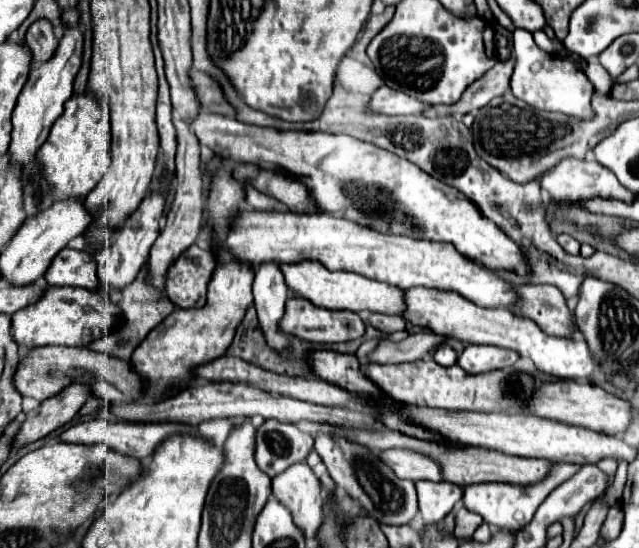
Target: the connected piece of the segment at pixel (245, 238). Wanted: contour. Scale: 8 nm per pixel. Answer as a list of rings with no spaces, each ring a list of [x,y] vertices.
[[[243,211],[233,225],[225,247],[255,267],[263,261],[319,261],[331,271],[355,271],[369,279],[379,279],[389,285],[393,283],[401,289],[435,287],[457,291],[481,307],[509,307],[515,301],[509,283],[503,283],[493,271],[459,255],[451,245],[383,235],[331,213]]]

